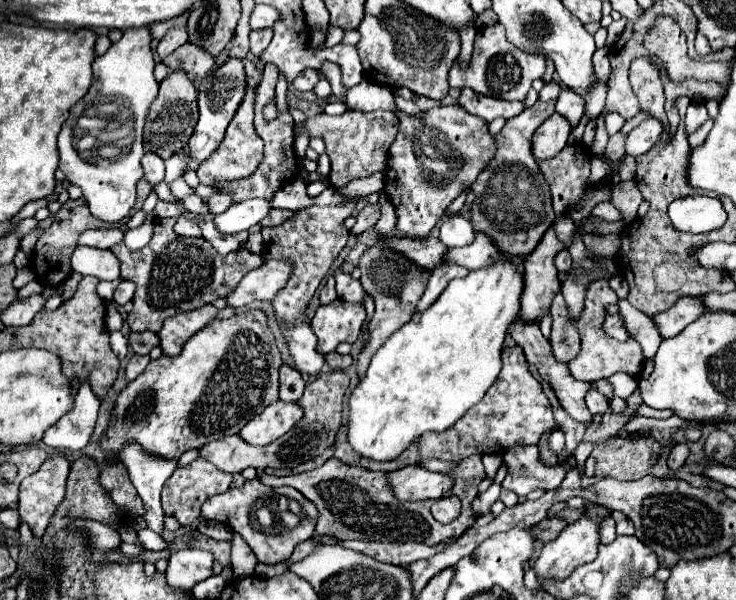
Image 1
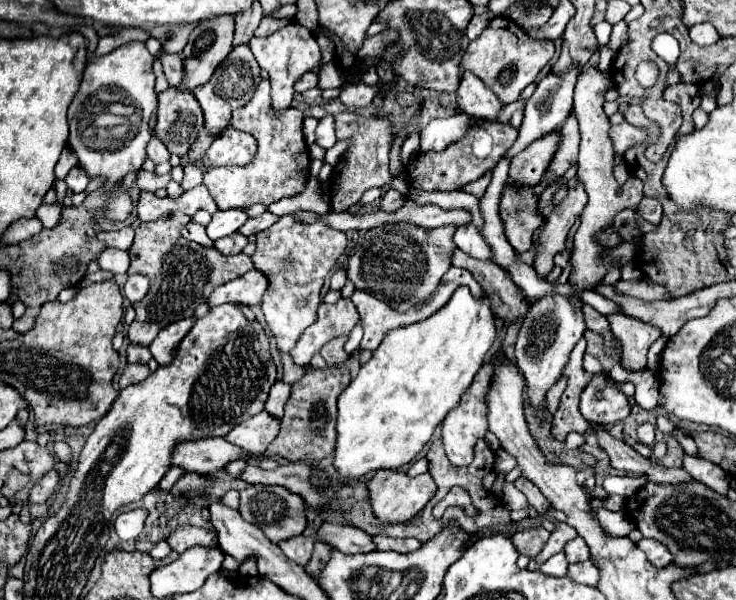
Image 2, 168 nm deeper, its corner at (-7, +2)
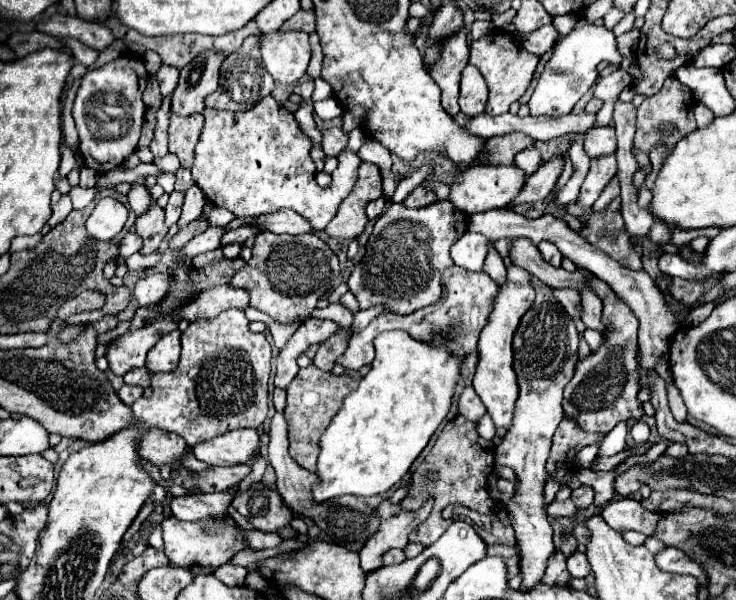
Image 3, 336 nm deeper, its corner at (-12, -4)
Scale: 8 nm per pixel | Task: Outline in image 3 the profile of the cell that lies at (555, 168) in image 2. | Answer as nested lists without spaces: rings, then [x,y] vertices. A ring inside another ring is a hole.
[[[562,153],[552,157],[550,161],[546,161],[534,175],[528,177],[528,181],[524,183],[524,189],[516,195],[516,201],[512,201],[508,205],[508,209],[514,209],[516,205],[522,205],[522,203],[544,201],[552,193],[554,183],[558,179],[558,175],[562,173],[562,167],[564,167]]]

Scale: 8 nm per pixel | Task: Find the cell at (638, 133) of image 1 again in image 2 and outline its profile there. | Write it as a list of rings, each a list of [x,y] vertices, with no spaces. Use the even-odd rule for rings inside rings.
[[[621,123],[611,127],[611,141],[613,141],[613,149],[623,155],[631,145],[639,145],[643,141],[649,139],[649,131],[641,129],[641,127],[633,127],[629,123]]]

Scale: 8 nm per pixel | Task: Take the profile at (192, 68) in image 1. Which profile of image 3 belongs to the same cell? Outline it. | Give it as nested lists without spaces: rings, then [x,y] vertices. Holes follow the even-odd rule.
[[[162,65],[160,71],[156,73],[156,79],[158,79],[158,85],[160,85],[160,93],[170,95],[174,91],[174,87],[178,85],[178,69]]]

